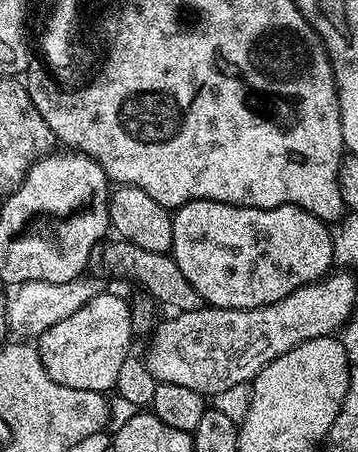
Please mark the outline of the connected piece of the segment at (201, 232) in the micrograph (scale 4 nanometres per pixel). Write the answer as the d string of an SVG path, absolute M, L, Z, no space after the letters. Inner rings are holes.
M197 200L196 202L186 202L185 205L178 207L172 213L171 223L173 224L173 244L169 251L174 258L177 268L181 268L185 280L197 288L197 292L202 296L204 303L208 307L216 310L252 310L258 306L268 306L293 292L302 286L308 286L310 282L318 282L319 279L328 277L329 271L335 262L333 252L333 234L329 229L328 223L305 212L300 206L274 206L268 210L253 208L252 206L231 206L227 202L210 202L209 200Z

